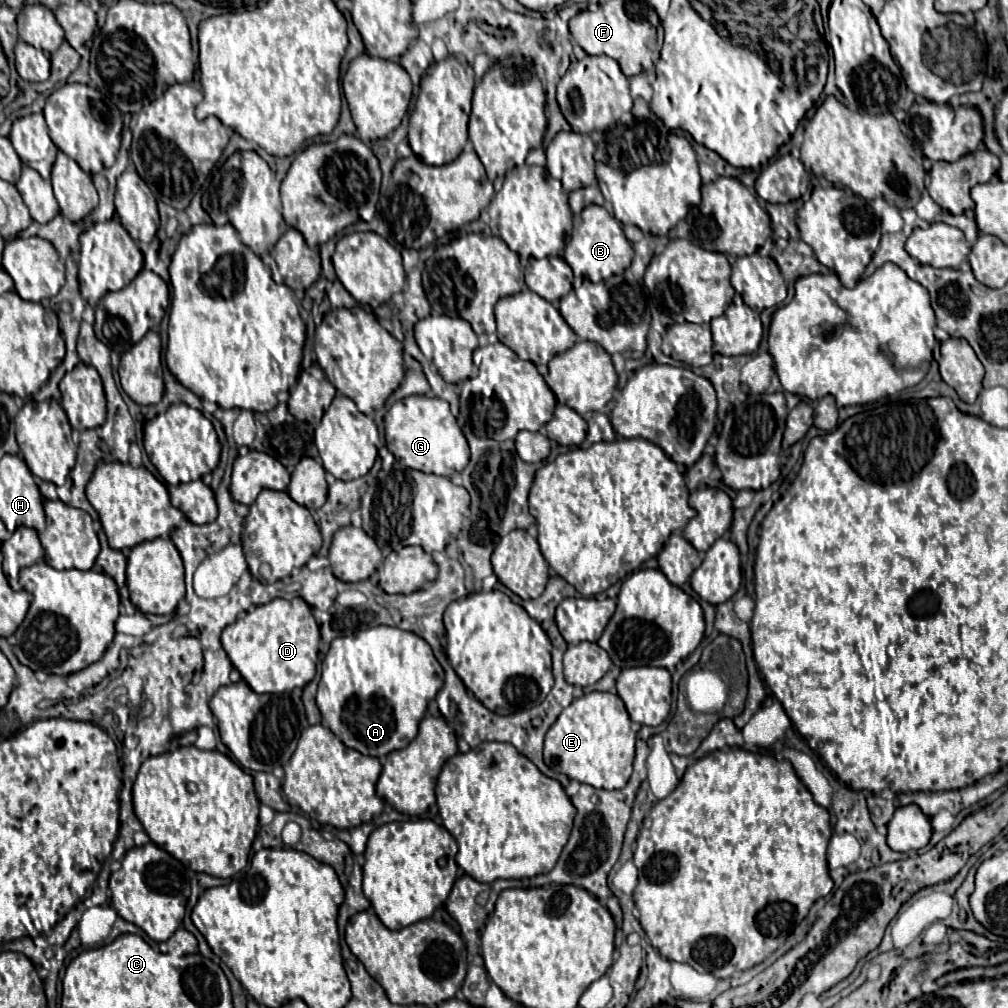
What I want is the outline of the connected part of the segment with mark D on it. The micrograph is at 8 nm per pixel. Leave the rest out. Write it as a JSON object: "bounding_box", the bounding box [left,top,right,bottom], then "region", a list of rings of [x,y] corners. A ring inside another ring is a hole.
{"bounding_box":[220,597,320,693],"region":[[[300,597],[290,601],[272,599],[266,605],[252,607],[252,611],[222,631],[220,641],[232,665],[256,693],[292,691],[304,687],[316,675],[320,629],[310,607]]]}

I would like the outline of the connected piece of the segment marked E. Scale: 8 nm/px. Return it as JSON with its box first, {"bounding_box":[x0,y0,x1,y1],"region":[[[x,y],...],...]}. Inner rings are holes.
{"bounding_box":[544,691,636,789],"region":[[[592,691],[574,699],[556,719],[556,723],[548,729],[544,739],[544,763],[566,775],[568,779],[576,779],[580,783],[592,785],[594,789],[622,789],[630,775],[632,775],[632,761],[634,761],[634,741],[636,733],[632,731],[632,721],[626,713],[622,699],[616,693],[600,693]]]}

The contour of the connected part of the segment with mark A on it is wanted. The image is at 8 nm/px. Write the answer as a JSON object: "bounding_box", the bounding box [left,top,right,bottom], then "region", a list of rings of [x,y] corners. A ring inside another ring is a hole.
{"bounding_box":[316,625,444,757],"region":[[[378,625],[360,629],[352,634],[336,637],[330,651],[322,663],[322,677],[318,683],[316,705],[320,709],[322,724],[328,727],[346,747],[356,749],[362,755],[386,757],[392,751],[404,749],[416,733],[420,719],[424,717],[428,703],[444,687],[444,669],[432,655],[430,645],[410,631],[398,627]],[[360,653],[360,701],[356,695],[356,685],[352,681],[352,667],[356,667],[356,655]]]}

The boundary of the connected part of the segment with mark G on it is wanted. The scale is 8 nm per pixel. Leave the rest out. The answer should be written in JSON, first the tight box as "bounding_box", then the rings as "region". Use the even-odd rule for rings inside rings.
{"bounding_box":[384,395,470,477],"region":[[[410,395],[406,399],[396,401],[386,417],[384,417],[384,433],[386,445],[400,463],[410,469],[418,469],[422,473],[434,473],[442,477],[450,477],[452,473],[460,473],[470,459],[470,449],[464,433],[460,431],[456,417],[450,413],[446,401],[438,397]]]}

